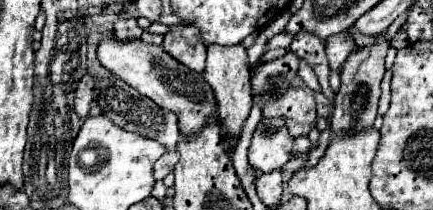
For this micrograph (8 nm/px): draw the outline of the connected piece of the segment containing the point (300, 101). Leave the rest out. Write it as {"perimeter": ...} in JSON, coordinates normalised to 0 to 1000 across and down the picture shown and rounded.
{"perimeter":[[[679,362],[670,429],[647,467],[624,467],[605,514],[605,562],[656,562],[665,638],[674,657],[711,648],[716,610],[730,600],[730,476],[725,429],[716,429],[693,362]]]}

